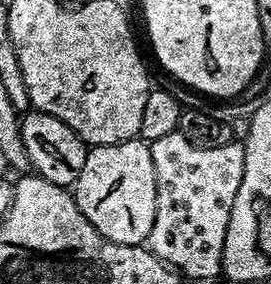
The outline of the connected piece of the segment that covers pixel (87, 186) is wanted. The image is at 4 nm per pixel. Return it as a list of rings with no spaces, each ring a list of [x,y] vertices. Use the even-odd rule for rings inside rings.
[[[138,137],[108,146],[92,146],[85,156],[85,168],[73,187],[77,208],[109,240],[137,246],[146,243],[157,208],[153,156],[148,143]]]

